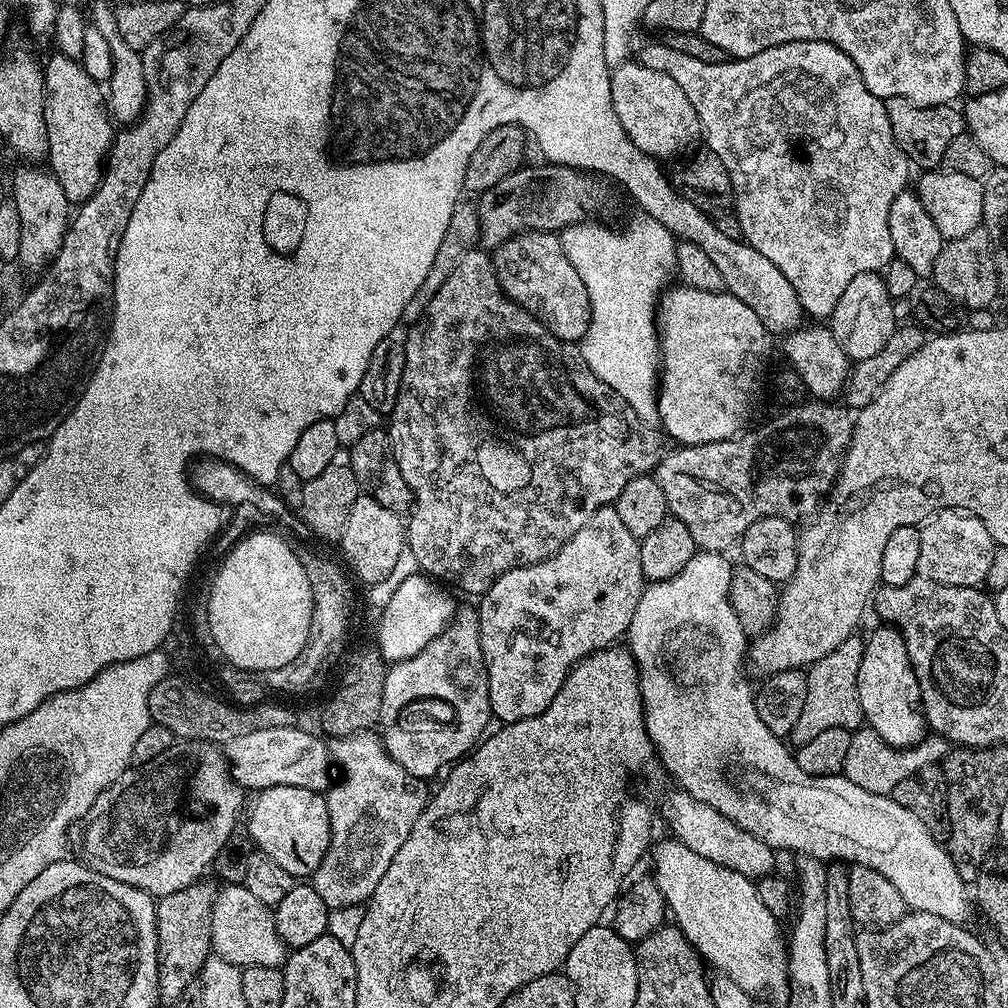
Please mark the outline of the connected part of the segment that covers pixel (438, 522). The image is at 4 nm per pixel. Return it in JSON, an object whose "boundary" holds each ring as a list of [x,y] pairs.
{"boundary":[[[487,251],[467,252],[454,266],[450,278],[442,282],[438,294],[430,298],[424,315],[409,328],[412,329],[408,332],[408,340],[403,341],[406,366],[398,398],[390,413],[392,421],[389,424],[387,421],[386,431],[392,443],[391,459],[395,460],[406,486],[412,491],[412,506],[406,516],[406,548],[410,556],[412,552],[421,573],[445,585],[453,584],[464,592],[482,594],[502,573],[548,560],[563,544],[570,542],[582,526],[586,526],[596,511],[615,505],[626,482],[649,475],[660,463],[661,433],[640,420],[620,392],[610,390],[606,382],[595,376],[571,343],[558,339],[543,322],[505,294],[501,277],[496,275]]]}

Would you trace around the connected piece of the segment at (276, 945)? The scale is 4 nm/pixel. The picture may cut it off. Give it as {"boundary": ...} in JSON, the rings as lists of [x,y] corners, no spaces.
{"boundary":[[[230,884],[217,891],[212,911],[212,952],[226,962],[238,965],[241,970],[259,964],[280,968],[290,955],[289,949],[282,942],[282,938],[278,938],[273,909],[267,904],[258,902],[258,898],[254,898],[254,894],[250,894],[250,890],[246,890],[243,884]]]}

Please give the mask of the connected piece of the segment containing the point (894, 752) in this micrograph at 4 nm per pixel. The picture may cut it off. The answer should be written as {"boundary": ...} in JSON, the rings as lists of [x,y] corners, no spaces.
{"boundary":[[[861,726],[852,732],[850,750],[846,753],[842,775],[850,782],[862,786],[862,790],[870,790],[870,794],[892,796],[898,782],[910,778],[910,774],[918,774],[918,770],[939,765],[949,751],[949,741],[935,734],[925,735],[924,740],[912,748],[895,748],[882,742],[874,729]]]}

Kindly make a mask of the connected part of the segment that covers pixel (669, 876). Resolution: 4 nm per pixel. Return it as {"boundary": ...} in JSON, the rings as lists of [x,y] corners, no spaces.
{"boundary":[[[667,839],[651,849],[650,860],[652,856],[652,864],[656,867],[656,889],[662,894],[671,919],[672,916],[676,919],[673,920],[675,927],[682,930],[693,948],[709,965],[712,963],[717,968],[717,973],[728,976],[730,982],[742,986],[742,990],[753,994],[769,992],[772,996],[787,997],[790,977],[786,940],[783,935],[780,937],[780,928],[776,925],[779,924],[778,917],[770,914],[766,906],[762,906],[762,898],[758,898],[755,883],[734,870],[726,870],[726,866],[718,866],[718,862],[710,862],[710,858],[702,858],[702,854],[694,854],[694,850],[690,850],[690,846],[680,840]]]}

